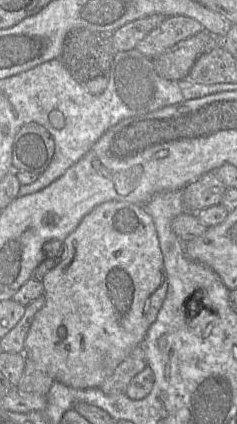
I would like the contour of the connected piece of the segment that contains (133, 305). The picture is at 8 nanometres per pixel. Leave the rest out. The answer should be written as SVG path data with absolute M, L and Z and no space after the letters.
M108 201L96 206L79 223L77 228L64 240L63 254L55 268L42 279L45 304L37 312L25 339L25 358L31 359L41 370L54 381L75 389L99 388L110 373L140 345L158 312L167 293L167 274L163 264L158 234L151 215L144 206L123 201Z

